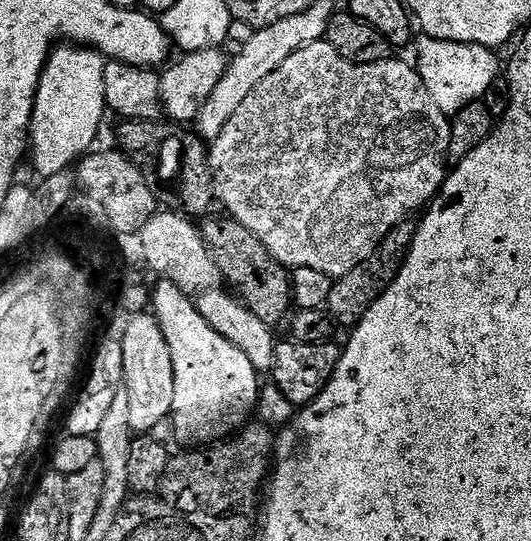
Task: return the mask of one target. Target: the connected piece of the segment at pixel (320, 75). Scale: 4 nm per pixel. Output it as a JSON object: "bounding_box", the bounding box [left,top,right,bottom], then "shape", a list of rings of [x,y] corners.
{"bounding_box":[210,40,446,279],"shape":[[[321,40],[294,52],[280,67],[262,84],[242,100],[242,104],[222,132],[210,146],[210,165],[212,167],[212,185],[214,193],[221,207],[225,206],[227,213],[237,222],[242,224],[270,253],[278,259],[285,268],[315,268],[331,278],[338,279],[346,276],[346,272],[353,270],[366,256],[370,256],[378,248],[378,244],[386,235],[399,226],[401,222],[411,219],[412,213],[423,211],[440,191],[446,177],[444,162],[446,163],[446,146],[442,141],[442,126],[436,123],[437,115],[434,107],[428,101],[428,93],[420,79],[415,65],[408,62],[371,62],[358,64],[348,62],[326,40]]]}

